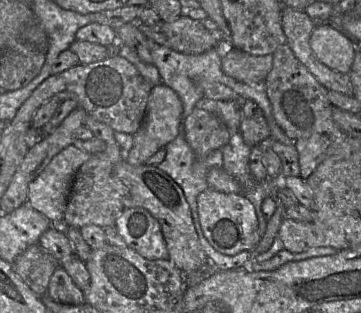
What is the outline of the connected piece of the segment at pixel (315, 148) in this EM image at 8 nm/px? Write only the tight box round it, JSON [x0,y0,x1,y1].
[293,134,330,180]

